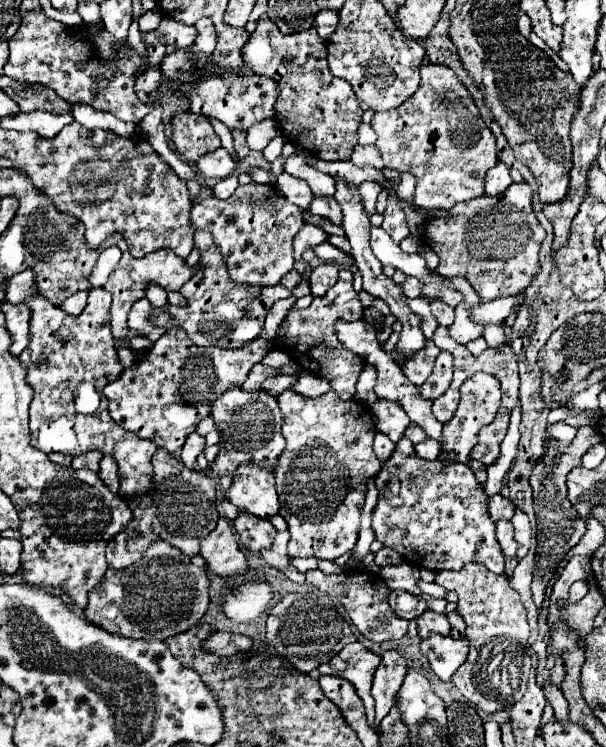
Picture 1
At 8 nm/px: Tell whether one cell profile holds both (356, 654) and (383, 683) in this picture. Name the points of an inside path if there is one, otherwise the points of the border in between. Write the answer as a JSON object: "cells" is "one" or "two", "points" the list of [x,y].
{"cells":"two","points":[[374,726],[376,711],[371,691],[381,657]]}

